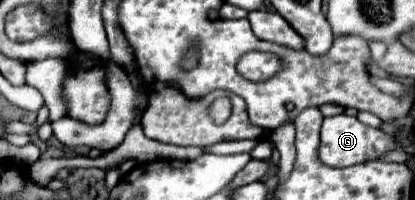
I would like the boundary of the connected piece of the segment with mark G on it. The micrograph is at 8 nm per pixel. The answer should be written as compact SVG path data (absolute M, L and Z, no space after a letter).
M339 114L339 116L331 116L331 118L323 120L319 158L327 166L341 168L341 166L353 166L353 164L377 160L377 158L381 158L383 154L387 154L395 148L397 148L395 136L391 136L389 132L385 132L381 128L371 128L371 126L363 124L355 116Z

